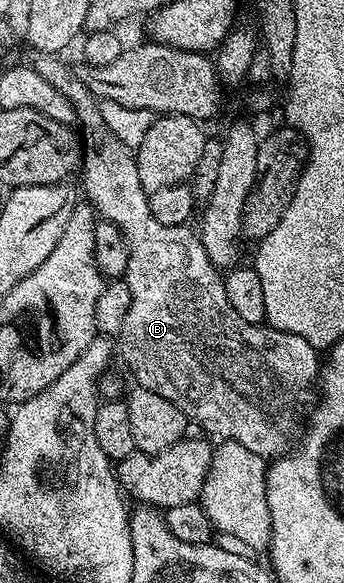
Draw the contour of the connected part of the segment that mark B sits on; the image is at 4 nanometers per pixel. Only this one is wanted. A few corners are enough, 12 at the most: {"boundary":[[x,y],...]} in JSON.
{"boundary":[[98,99],[73,106],[88,205],[129,249],[132,381],[266,460],[315,398],[318,350],[248,322],[188,225],[159,224]]}

